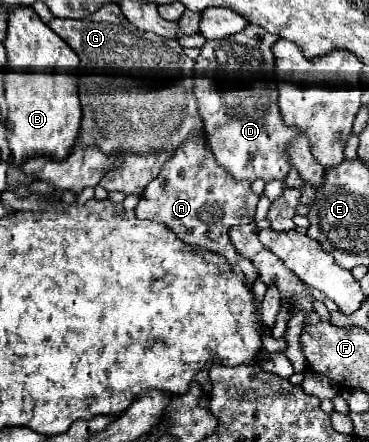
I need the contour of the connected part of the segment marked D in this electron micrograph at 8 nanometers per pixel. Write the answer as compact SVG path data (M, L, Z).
M194 78L194 96L198 100L198 110L200 110L200 116L204 120L204 134L206 134L206 140L208 140L208 146L212 148L216 160L220 162L220 166L224 166L234 180L256 180L256 178L262 178L264 182L272 182L272 180L284 180L288 176L288 172L292 170L292 162L288 158L288 144L300 134L300 130L296 126L286 126L286 122L282 120L282 114L280 114L280 108L278 108L278 88L274 82L264 82L264 86L252 86L252 88L234 88L234 90L218 90L214 80L212 78Z

